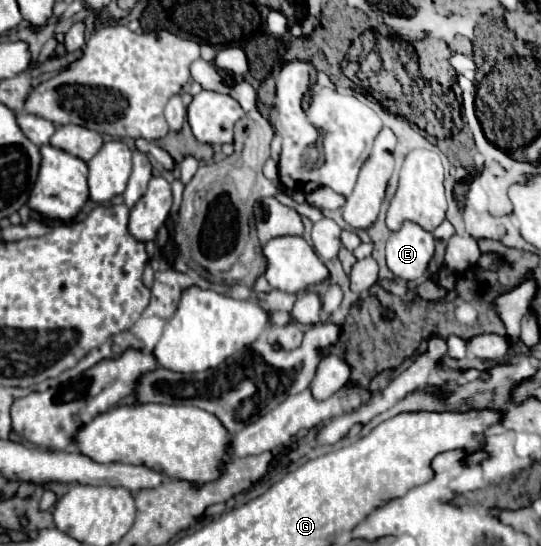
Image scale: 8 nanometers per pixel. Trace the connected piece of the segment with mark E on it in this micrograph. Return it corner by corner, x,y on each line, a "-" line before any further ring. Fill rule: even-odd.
403,222
387,240
387,266
403,280
419,280
435,252
435,238
415,222

